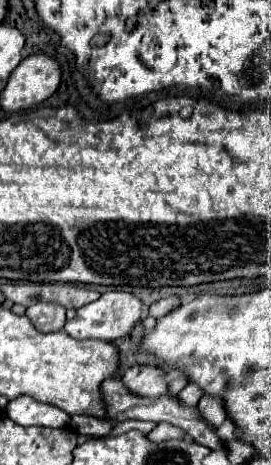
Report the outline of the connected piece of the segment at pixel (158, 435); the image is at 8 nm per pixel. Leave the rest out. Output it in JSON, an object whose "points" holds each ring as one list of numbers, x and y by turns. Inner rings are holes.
{"points":[[157,424,149,434,147,434,147,438,151,440,151,442,165,442,165,440,181,440,181,438,185,438,185,432,179,428,171,428,169,424]]}

